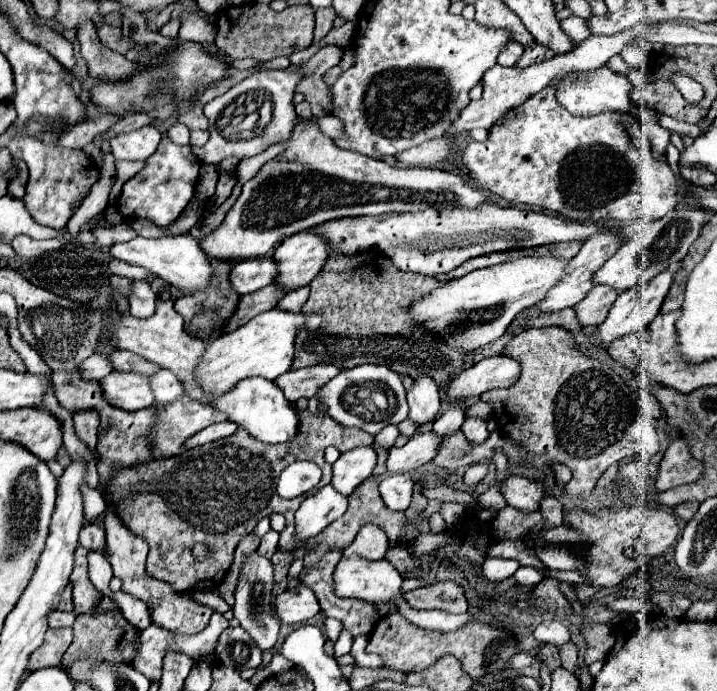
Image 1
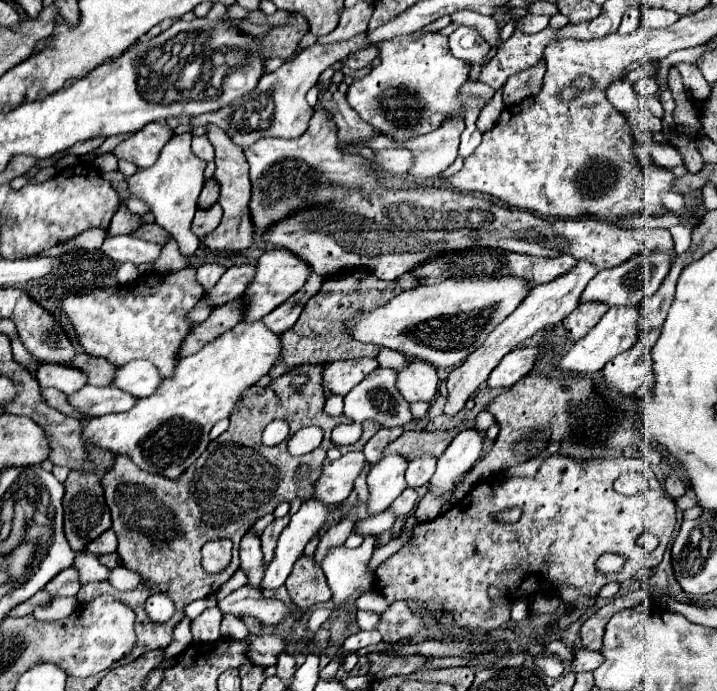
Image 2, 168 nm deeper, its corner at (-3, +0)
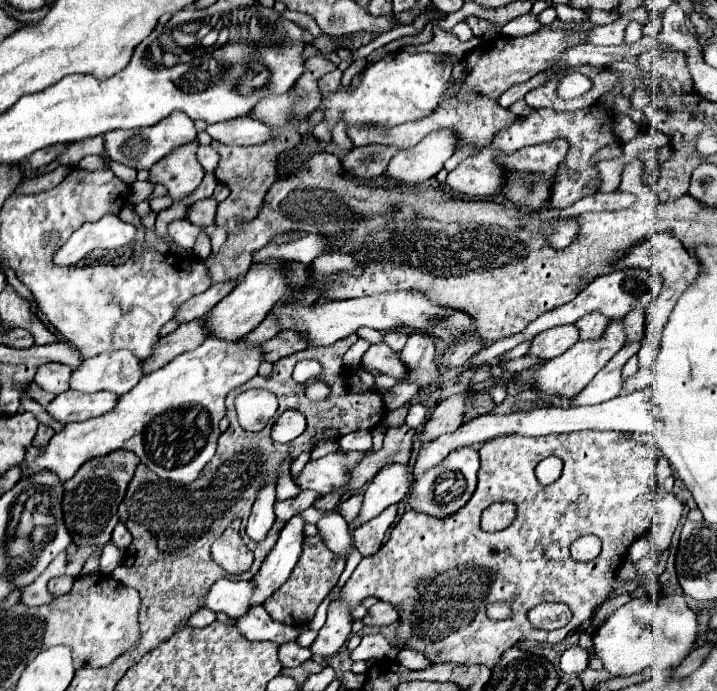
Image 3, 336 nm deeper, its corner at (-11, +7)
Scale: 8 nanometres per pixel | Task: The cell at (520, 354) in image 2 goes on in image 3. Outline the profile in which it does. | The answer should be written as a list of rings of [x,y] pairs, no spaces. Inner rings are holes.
[[[560,325],[542,331],[540,335],[534,337],[532,347],[528,355],[540,357],[540,359],[552,359],[556,355],[562,355],[566,349],[570,349],[578,341],[578,331],[576,325]]]

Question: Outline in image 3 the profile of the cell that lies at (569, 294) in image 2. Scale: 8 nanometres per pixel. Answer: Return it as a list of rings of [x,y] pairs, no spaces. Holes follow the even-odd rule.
[[[458,393],[448,397],[446,401],[442,401],[428,417],[428,421],[424,423],[422,431],[418,433],[418,441],[420,443],[428,443],[430,439],[436,439],[444,433],[452,433],[462,425],[462,415],[464,415],[464,395],[466,393]]]

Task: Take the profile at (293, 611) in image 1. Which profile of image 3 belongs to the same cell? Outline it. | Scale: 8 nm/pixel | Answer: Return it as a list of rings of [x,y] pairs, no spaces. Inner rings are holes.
[[[220,579],[210,587],[202,607],[212,609],[214,613],[226,613],[232,619],[238,619],[248,613],[250,595],[252,595],[252,581]]]

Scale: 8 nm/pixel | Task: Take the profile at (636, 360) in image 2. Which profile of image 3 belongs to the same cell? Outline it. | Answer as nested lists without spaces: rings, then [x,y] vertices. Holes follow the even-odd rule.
[[[628,343],[624,345],[596,375],[594,379],[588,383],[586,389],[582,389],[574,399],[572,405],[580,407],[580,405],[596,405],[596,403],[604,403],[608,399],[618,397],[624,377],[622,377],[622,367],[624,363],[636,355],[640,349],[640,343]]]

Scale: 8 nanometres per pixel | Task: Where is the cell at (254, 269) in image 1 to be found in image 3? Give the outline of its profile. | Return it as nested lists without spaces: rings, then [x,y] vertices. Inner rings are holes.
[[[234,281],[228,283],[216,283],[210,289],[206,289],[204,293],[188,299],[184,305],[180,305],[180,309],[176,311],[174,319],[178,323],[190,323],[196,319],[202,319],[222,297],[226,297],[230,291],[234,289]]]

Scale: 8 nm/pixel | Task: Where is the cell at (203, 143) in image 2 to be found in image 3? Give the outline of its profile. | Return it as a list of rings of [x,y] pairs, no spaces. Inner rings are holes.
[[[200,145],[196,157],[198,157],[198,163],[202,165],[202,169],[206,173],[214,171],[216,165],[218,165],[218,159],[220,159],[220,155],[216,153],[216,149],[212,149],[212,145]]]

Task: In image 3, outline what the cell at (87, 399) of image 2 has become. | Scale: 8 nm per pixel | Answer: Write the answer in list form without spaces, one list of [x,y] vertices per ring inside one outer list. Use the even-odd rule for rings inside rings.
[[[64,391],[52,403],[46,405],[46,411],[62,425],[68,425],[68,423],[100,417],[108,413],[116,405],[116,401],[118,395],[110,391],[98,391],[98,393]]]

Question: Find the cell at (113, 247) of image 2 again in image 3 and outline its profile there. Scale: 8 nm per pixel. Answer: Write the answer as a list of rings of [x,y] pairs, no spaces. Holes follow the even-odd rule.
[[[104,215],[94,223],[84,223],[72,233],[68,243],[56,253],[58,265],[76,265],[94,249],[116,249],[136,237],[136,227],[124,223],[118,215]]]

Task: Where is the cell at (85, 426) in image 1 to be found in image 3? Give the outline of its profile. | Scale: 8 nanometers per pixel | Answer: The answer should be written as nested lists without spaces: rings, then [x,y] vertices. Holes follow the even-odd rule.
[[[114,451],[108,457],[98,457],[94,461],[86,461],[78,473],[64,483],[62,511],[64,523],[72,537],[72,541],[82,545],[106,545],[112,537],[112,531],[118,523],[118,505],[124,499],[128,489],[128,481],[134,477],[136,465],[140,459],[128,451]]]

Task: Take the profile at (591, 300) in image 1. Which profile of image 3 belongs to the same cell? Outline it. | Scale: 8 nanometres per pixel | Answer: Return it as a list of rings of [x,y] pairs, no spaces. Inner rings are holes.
[[[590,313],[582,317],[576,327],[580,329],[580,339],[600,339],[608,327],[608,319],[600,313]]]

